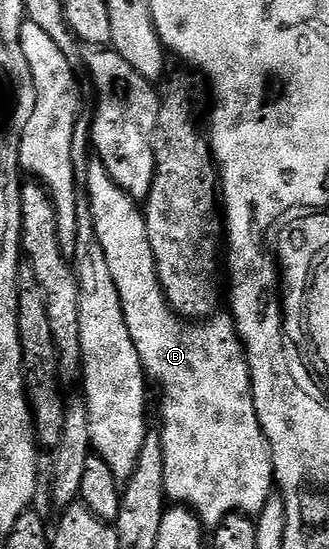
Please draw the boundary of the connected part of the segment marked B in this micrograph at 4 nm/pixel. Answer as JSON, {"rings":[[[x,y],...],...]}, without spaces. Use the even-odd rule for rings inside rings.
{"rings":[[[98,160],[92,161],[88,165],[85,183],[87,183],[85,195],[92,210],[93,228],[96,229],[96,238],[101,244],[102,251],[105,252],[105,259],[106,263],[109,264],[110,275],[113,276],[113,282],[116,284],[117,293],[120,296],[125,325],[129,328],[129,337],[133,340],[137,355],[140,356],[140,362],[143,365],[146,377],[152,383],[155,381],[159,385],[159,398],[163,401],[163,407],[159,410],[160,426],[159,431],[157,431],[157,437],[163,449],[165,492],[168,499],[172,503],[189,507],[197,515],[204,527],[207,528],[221,525],[231,514],[258,516],[265,508],[267,499],[272,497],[273,487],[275,486],[275,469],[271,463],[271,450],[267,446],[263,429],[257,420],[255,401],[251,395],[251,373],[249,372],[249,364],[247,363],[247,352],[239,340],[239,333],[235,328],[234,319],[229,316],[224,316],[224,318],[212,316],[206,320],[184,320],[180,318],[168,304],[167,297],[163,295],[163,289],[159,284],[157,268],[153,260],[153,248],[149,248],[149,232],[145,228],[145,220],[143,219],[143,211],[140,205],[132,201],[123,190],[117,188],[117,184],[113,184],[109,172],[105,172],[105,168]]]}

